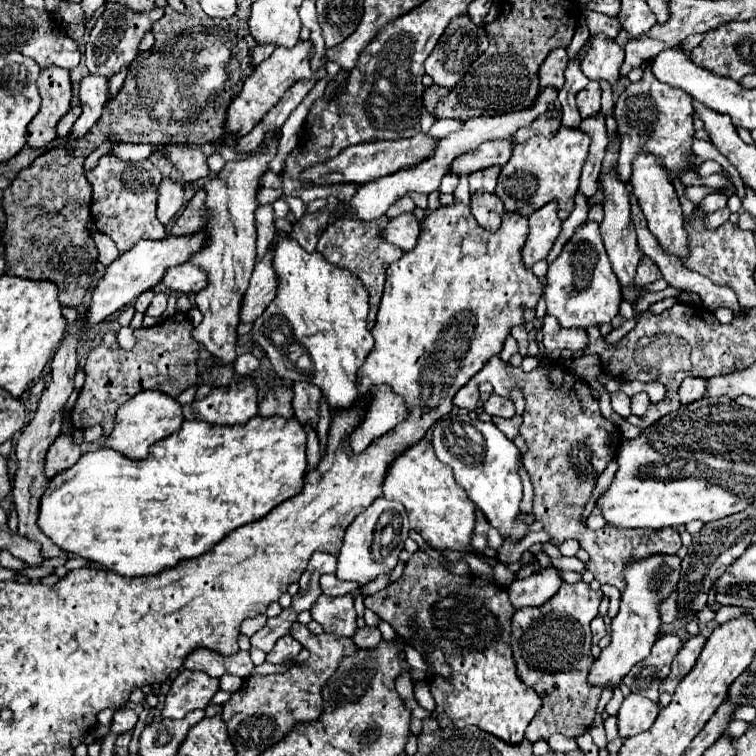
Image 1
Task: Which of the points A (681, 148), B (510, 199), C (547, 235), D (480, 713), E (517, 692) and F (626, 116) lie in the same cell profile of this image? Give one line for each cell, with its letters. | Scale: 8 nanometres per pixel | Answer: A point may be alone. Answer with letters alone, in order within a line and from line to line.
A F
B
C
D E

